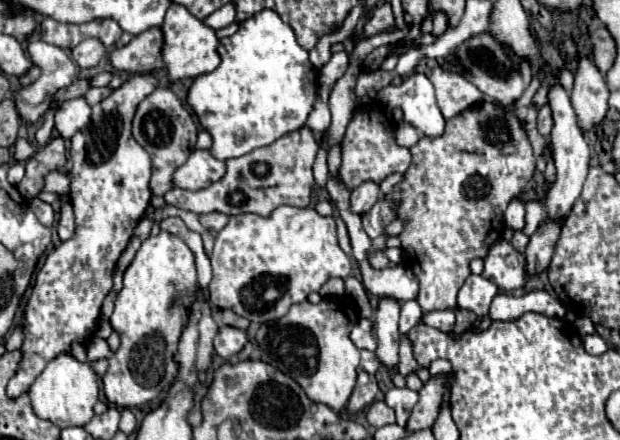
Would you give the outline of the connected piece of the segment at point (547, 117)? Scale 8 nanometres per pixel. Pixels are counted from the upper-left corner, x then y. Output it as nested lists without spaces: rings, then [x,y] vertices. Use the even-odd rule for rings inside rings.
[[[550,105],[540,107],[540,111],[538,111],[538,131],[540,131],[544,137],[548,137],[550,131],[552,131],[552,125],[554,125],[554,121],[552,121]]]

